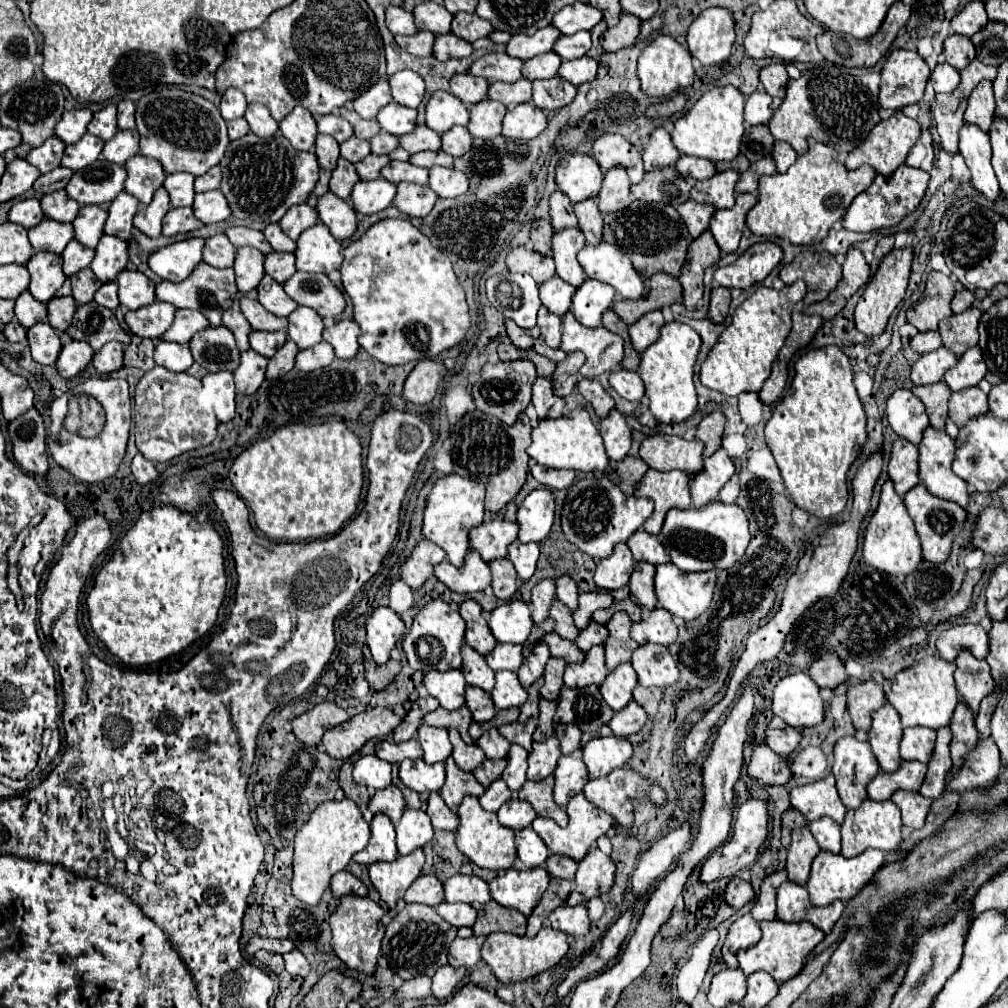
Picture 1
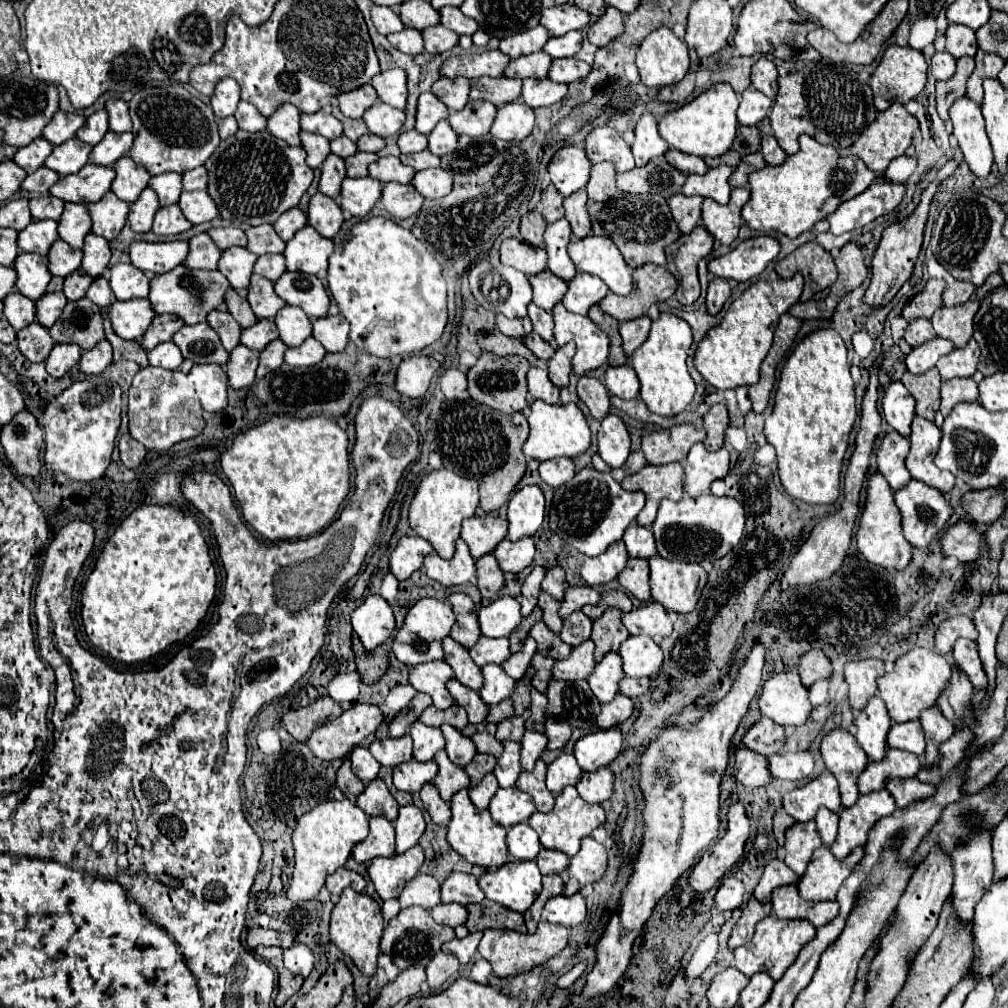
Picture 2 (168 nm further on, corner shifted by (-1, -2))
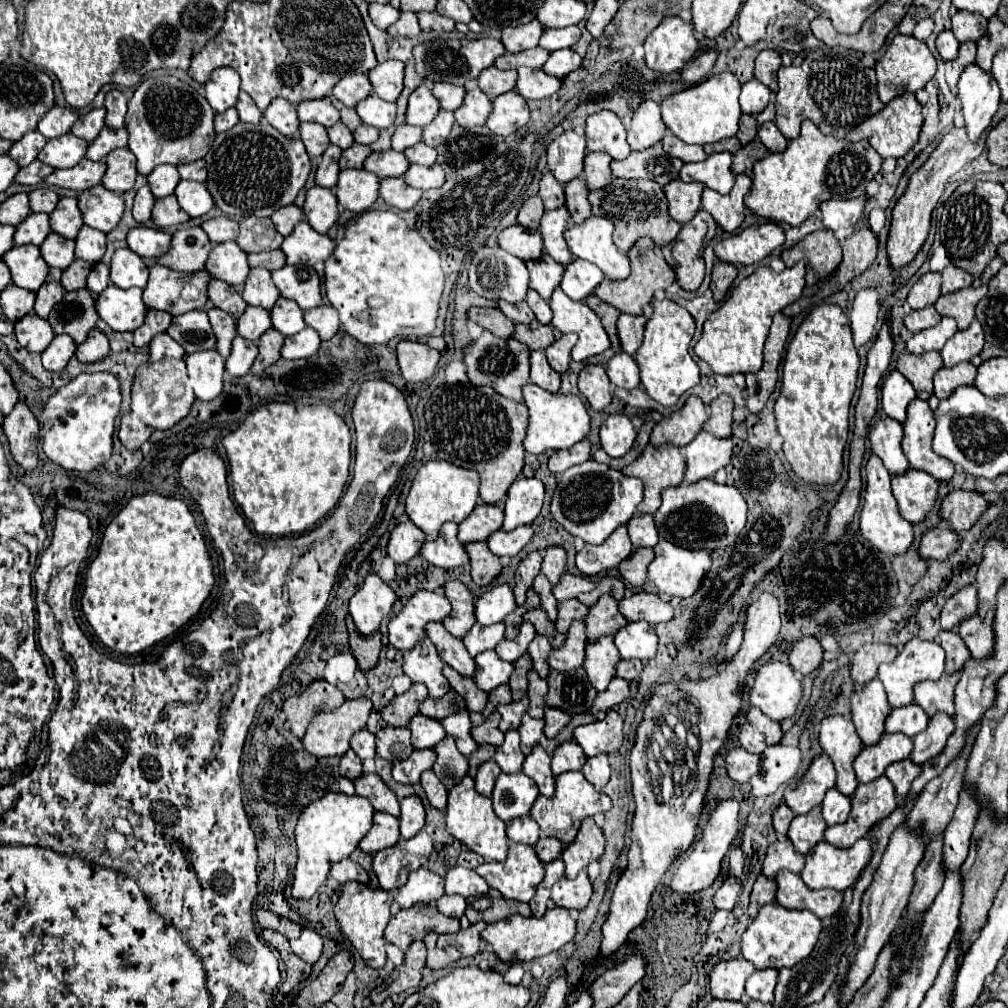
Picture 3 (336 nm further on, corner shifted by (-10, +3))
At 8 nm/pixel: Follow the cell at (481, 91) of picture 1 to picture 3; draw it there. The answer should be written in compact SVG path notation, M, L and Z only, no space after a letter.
M436 83L432 93L438 97L442 109L446 111L456 111L460 105L462 105L462 99L466 95L466 89L464 87L458 87L458 85L452 85L452 83Z

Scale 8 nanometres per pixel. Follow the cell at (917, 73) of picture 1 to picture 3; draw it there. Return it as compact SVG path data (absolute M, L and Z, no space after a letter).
M896 35L884 53L880 61L876 61L876 77L878 77L878 95L882 103L892 101L894 97L912 91L916 93L918 89L924 89L924 85L934 77L936 73L936 59L928 45L924 41L918 41L916 37L906 37L906 35Z

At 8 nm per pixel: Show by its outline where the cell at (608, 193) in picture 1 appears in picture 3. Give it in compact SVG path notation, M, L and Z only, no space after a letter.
M588 153L584 161L584 177L588 183L588 189L602 189L612 181L610 171L612 157L606 153Z

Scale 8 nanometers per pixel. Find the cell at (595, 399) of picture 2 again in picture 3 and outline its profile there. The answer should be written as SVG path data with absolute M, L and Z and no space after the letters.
M586 365L580 371L578 387L590 401L592 409L602 411L610 405L612 393L610 393L610 379L606 375L606 369L602 365Z

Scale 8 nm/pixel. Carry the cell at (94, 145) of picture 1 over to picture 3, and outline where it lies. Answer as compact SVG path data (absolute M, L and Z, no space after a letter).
M62 135L58 139L50 139L46 147L40 151L38 159L42 163L48 163L54 169L70 169L78 165L86 157L86 143L84 139L78 139L76 135Z

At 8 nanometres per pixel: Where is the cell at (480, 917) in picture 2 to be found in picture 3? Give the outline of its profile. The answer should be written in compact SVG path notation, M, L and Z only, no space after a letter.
M490 891L490 901L492 901L492 905L486 911L478 913L478 917L486 923L502 921L502 919L508 919L510 915L524 915L524 917L532 915L530 907L526 903L514 903L512 899L504 899L496 891Z

